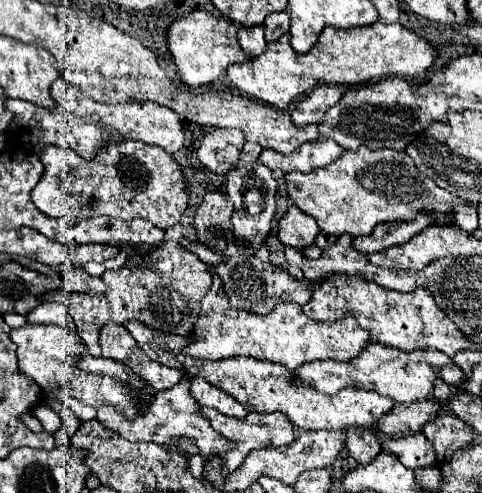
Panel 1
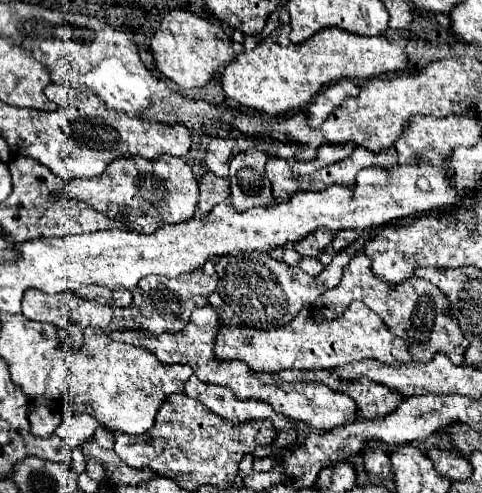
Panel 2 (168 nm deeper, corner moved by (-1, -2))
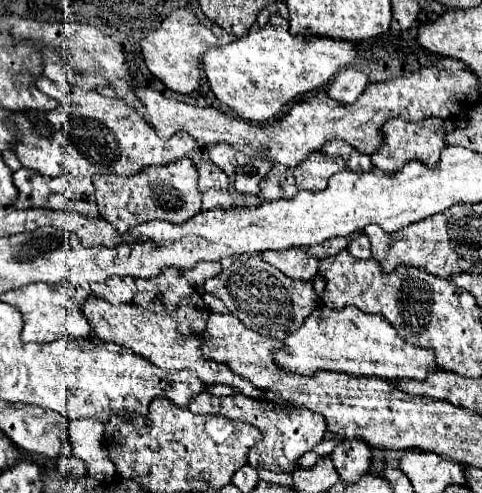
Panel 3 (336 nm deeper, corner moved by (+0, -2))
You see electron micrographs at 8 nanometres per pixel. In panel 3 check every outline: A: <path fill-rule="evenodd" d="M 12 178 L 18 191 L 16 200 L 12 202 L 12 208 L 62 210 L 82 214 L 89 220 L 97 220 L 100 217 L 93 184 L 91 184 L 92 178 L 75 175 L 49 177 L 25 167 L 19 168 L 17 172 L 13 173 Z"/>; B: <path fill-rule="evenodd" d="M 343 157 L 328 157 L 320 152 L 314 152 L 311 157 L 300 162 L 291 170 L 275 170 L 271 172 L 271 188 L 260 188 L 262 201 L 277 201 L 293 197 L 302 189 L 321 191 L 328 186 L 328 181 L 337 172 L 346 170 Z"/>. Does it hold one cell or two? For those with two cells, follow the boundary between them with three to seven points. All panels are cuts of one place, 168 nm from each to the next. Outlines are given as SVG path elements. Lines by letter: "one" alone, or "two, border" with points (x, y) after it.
A: one
B: one

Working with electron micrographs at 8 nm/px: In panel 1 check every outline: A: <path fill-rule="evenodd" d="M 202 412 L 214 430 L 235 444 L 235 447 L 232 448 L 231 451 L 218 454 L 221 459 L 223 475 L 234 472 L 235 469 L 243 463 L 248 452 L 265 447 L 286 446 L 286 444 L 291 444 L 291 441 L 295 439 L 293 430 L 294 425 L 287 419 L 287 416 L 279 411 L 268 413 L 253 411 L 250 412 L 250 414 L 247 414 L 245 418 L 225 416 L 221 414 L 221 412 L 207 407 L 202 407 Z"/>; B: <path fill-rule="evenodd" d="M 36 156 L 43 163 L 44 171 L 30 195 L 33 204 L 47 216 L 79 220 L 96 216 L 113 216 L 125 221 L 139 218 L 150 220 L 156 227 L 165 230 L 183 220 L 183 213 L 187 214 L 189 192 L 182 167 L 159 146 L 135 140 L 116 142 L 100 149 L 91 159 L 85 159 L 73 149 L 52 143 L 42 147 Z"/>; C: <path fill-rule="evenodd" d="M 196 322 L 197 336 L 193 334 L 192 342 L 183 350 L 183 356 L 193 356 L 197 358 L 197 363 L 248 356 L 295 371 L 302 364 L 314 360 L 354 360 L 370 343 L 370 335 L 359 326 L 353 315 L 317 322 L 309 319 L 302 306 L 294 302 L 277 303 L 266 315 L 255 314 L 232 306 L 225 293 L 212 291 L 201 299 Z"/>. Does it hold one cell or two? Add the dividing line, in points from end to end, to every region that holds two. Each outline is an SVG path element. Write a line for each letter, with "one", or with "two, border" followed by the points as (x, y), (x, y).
A: one
B: one
C: one

